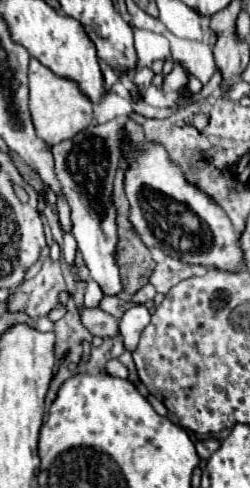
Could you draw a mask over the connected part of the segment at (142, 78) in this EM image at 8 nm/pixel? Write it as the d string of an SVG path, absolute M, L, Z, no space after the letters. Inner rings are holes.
M142 67L132 75L132 95L140 97L140 91L152 83L154 71L150 67Z

